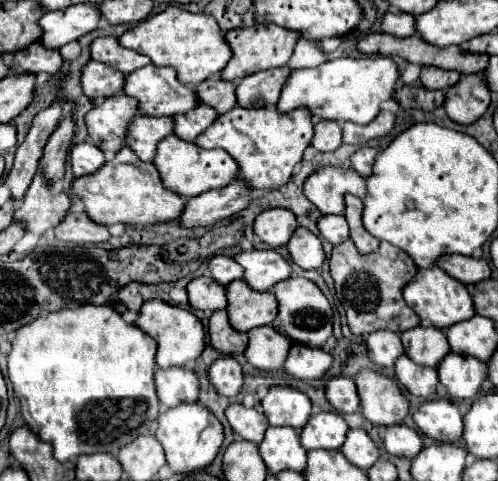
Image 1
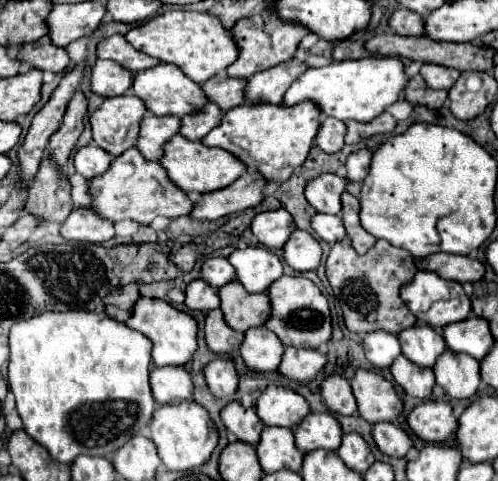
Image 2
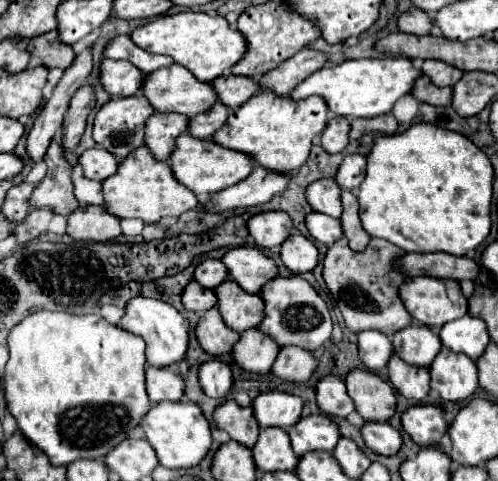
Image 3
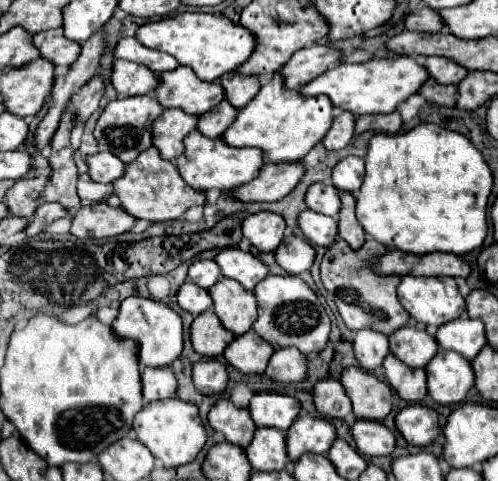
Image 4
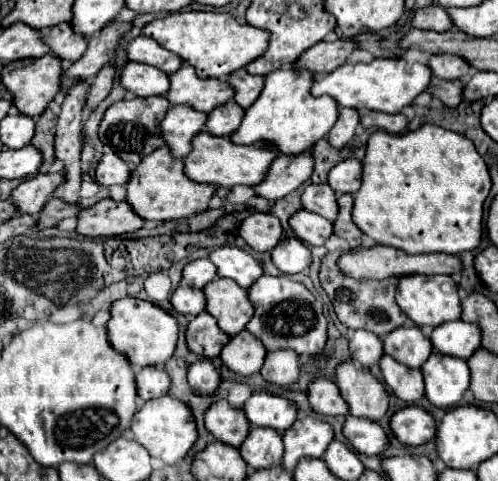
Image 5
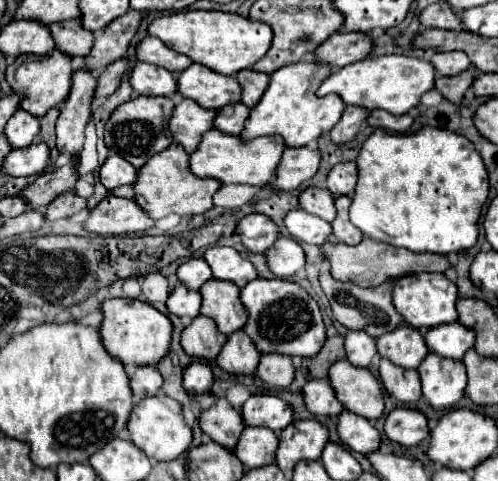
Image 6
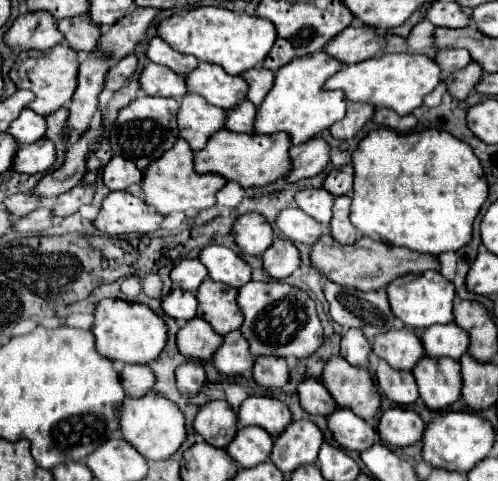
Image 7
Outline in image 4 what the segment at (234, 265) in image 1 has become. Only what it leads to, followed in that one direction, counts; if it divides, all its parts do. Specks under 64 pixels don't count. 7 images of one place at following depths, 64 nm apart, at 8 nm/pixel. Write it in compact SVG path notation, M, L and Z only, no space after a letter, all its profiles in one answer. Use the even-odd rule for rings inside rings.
M196 260L188 270L188 282L204 282L200 288L210 288L220 280L220 266L214 260ZM208 282L208 284L206 284Z

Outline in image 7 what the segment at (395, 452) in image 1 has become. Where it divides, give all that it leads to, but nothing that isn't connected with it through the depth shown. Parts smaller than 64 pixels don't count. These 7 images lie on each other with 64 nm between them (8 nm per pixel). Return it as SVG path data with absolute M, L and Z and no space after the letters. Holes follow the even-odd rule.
M338 408L334 414L330 414L328 426L330 426L330 432L334 434L336 442L344 450L364 452L364 450L372 448L378 440L376 430L366 420L362 420L354 412L350 412L348 408Z

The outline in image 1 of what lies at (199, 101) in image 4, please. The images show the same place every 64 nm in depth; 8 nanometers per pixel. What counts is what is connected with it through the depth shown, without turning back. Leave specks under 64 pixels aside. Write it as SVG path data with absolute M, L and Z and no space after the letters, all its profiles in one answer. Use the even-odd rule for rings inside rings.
M154 64L142 66L140 70L128 74L124 78L124 94L138 100L138 112L142 116L172 116L176 112L188 112L198 106L194 88L180 84L172 68L156 68Z

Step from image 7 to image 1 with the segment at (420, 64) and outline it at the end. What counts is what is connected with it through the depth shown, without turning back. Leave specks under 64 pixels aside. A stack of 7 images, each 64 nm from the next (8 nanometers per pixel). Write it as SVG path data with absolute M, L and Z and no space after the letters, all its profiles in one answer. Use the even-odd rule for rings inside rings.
M340 58L328 60L316 68L300 68L290 72L286 78L280 100L276 102L278 112L292 112L306 108L314 118L368 124L380 112L380 102L394 96L398 82L398 68L390 58Z

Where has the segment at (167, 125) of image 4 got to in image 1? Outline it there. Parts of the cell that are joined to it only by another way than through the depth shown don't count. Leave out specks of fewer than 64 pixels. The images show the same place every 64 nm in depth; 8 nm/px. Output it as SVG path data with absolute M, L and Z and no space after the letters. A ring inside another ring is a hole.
M136 116L128 124L126 146L132 152L136 152L136 156L142 162L152 162L152 156L156 152L156 144L168 134L172 134L172 118Z

